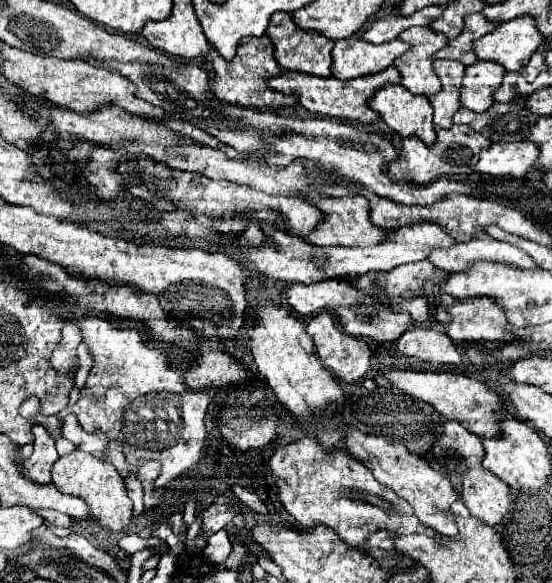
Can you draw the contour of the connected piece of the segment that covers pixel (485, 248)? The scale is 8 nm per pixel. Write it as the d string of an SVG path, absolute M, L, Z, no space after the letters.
M485 232L473 234L473 238L469 242L457 242L457 246L451 246L449 250L441 248L441 250L433 250L433 254L429 254L427 258L433 266L441 268L441 270L465 270L467 266L471 266L477 260L487 260L487 262L511 262L523 270L531 270L535 268L535 262L517 246L511 246L507 242L499 242L493 240L491 236L487 236Z

